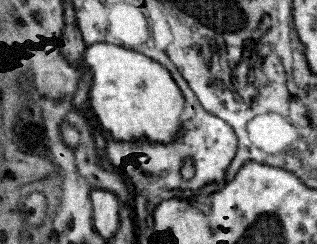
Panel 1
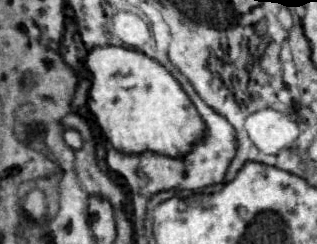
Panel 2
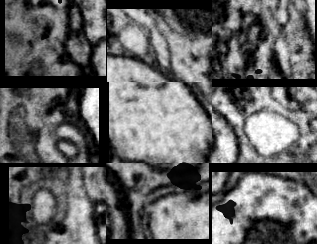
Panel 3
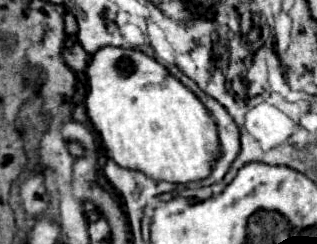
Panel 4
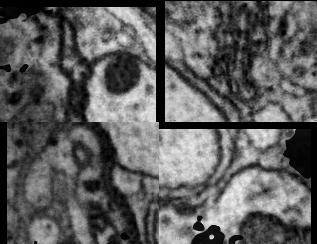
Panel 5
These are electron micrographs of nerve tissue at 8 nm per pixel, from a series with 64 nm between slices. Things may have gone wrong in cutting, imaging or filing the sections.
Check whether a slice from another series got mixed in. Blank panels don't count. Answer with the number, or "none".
none

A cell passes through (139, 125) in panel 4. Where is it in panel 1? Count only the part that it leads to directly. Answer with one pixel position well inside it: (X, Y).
(136, 98)

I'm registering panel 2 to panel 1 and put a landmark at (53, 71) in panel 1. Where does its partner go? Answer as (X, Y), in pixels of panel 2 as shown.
(53, 73)

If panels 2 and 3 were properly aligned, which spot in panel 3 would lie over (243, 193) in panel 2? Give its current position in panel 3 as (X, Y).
(243, 202)

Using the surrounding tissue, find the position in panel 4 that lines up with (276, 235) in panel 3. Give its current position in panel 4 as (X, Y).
(276, 226)

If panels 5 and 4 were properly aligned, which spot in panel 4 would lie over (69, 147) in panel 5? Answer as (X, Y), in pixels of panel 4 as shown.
(62, 148)

